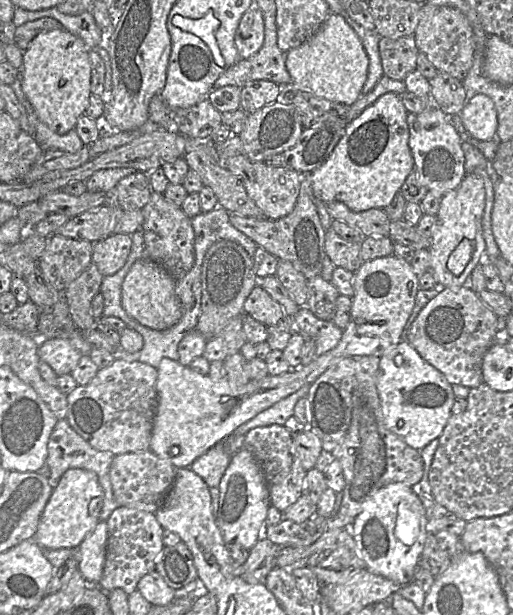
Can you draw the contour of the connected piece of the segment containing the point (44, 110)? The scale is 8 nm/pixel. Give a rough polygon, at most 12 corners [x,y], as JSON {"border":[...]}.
{"border":[[64,28],[23,53],[22,89],[64,135],[90,103],[89,49]]}

